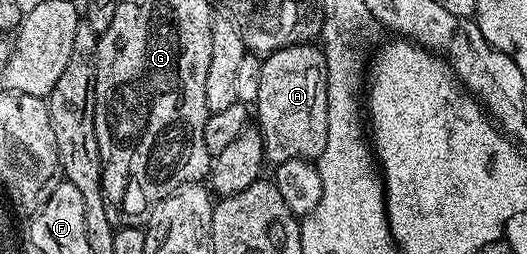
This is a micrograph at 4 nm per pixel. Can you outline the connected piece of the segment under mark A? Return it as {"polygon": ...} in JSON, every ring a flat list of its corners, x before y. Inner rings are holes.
{"polygon":[[314,42,295,43,262,60,253,119,263,138,268,164,278,165,294,159,318,160,325,149,325,137,329,137,327,56,322,46]]}

